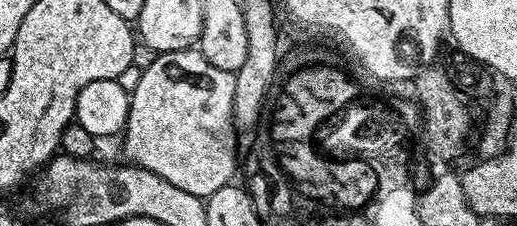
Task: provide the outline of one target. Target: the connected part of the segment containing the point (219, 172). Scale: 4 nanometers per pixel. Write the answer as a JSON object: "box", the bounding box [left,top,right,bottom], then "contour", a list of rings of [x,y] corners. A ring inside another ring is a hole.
{"box":[122,48,235,200],"contour":[[[197,48],[156,53],[152,58],[130,91],[131,107],[122,135],[124,159],[206,200],[234,179],[235,76],[213,68]]]}

